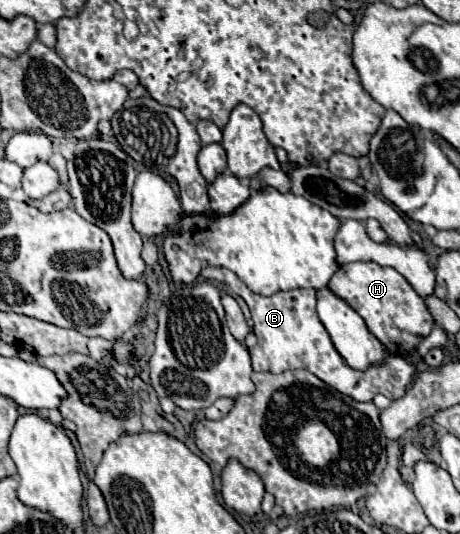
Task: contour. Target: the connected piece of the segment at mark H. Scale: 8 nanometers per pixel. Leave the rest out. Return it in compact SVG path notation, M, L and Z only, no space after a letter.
M376 263L342 265L330 279L328 289L344 299L366 321L368 331L380 339L390 355L406 355L432 331L434 319L428 313L422 297L392 267L382 267Z

